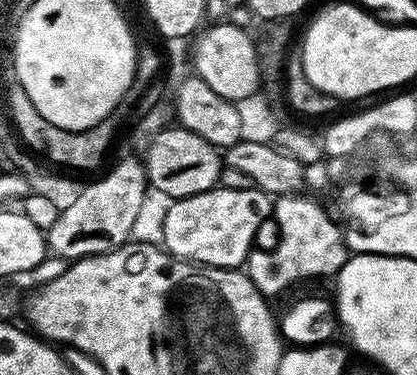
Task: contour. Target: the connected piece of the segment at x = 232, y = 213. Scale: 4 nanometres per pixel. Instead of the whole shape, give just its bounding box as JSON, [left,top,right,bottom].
[160,187,274,269]

